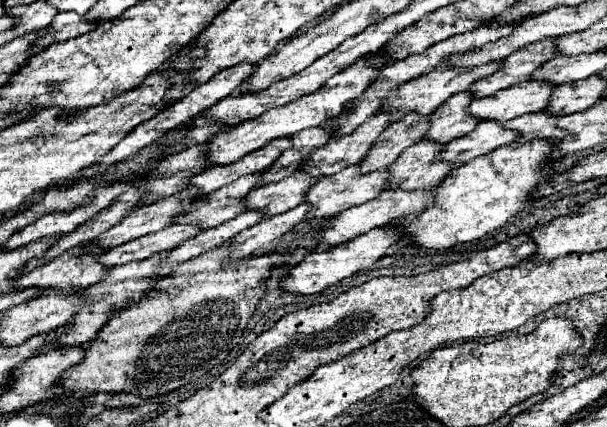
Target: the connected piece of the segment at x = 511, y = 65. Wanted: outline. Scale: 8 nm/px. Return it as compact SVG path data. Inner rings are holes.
M554 38L542 40L538 44L530 44L518 52L510 54L508 58L504 58L502 62L506 62L506 64L496 74L472 84L470 92L474 94L474 98L484 98L498 90L526 82L538 68L542 68L542 64L546 64L556 54L558 54L558 48L556 48Z

